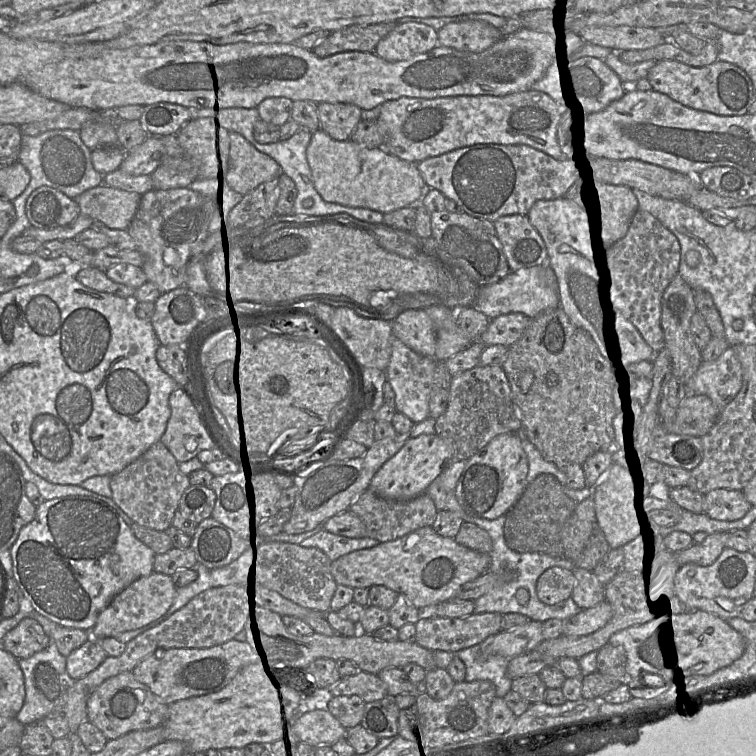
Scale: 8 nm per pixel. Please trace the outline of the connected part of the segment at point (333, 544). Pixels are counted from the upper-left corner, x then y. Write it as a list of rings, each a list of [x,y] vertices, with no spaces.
[[[325,529],[314,534],[300,544],[305,547],[315,547],[323,551],[331,561],[356,550],[368,549],[380,542],[371,537],[348,538],[333,534]]]

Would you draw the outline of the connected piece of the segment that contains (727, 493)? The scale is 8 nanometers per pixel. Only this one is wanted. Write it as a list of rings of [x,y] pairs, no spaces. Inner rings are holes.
[[[715,489],[704,495],[704,512],[713,519],[736,521],[752,507],[741,490]]]

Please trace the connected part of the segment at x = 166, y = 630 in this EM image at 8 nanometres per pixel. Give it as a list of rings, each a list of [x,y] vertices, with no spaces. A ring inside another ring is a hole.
[[[241,585],[210,588],[191,599],[157,626],[141,633],[126,644],[125,651],[118,657],[107,657],[104,662],[86,676],[69,682],[67,702],[63,709],[70,733],[77,733],[79,726],[88,720],[87,701],[92,693],[107,679],[130,671],[157,649],[187,648],[204,649],[235,639],[244,626],[247,608],[252,601]]]

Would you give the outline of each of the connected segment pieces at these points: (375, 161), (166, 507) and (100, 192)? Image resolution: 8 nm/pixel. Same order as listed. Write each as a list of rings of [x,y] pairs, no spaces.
[[[323,130],[313,132],[306,155],[314,186],[329,203],[386,214],[416,205],[429,189],[417,163],[402,160],[383,148],[367,148],[351,140],[334,140]]]
[[[159,441],[110,480],[111,499],[131,520],[156,531],[166,531],[184,491],[190,486],[188,475],[183,474],[170,451]]]
[[[106,185],[89,189],[74,200],[80,214],[89,216],[95,224],[110,229],[127,230],[140,202],[141,195]]]

